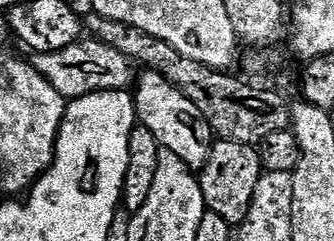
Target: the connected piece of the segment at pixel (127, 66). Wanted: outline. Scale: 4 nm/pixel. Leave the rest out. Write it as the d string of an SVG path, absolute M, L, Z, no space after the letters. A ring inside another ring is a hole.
M93 38L79 40L60 51L35 53L30 61L33 68L47 78L66 100L86 97L90 93L125 91L133 85L136 78L133 63L126 55Z

